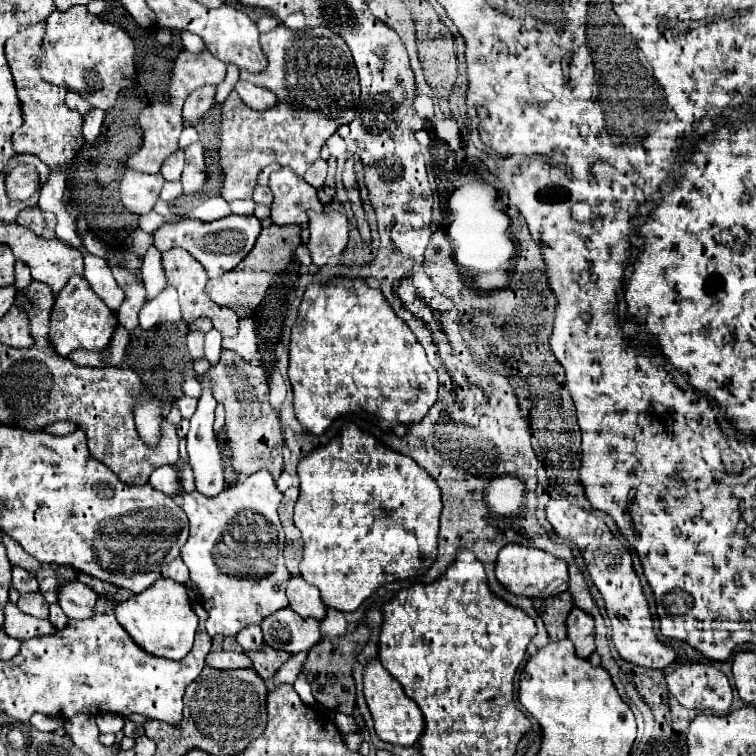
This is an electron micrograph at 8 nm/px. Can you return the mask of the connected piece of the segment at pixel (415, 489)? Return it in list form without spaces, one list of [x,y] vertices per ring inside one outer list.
[[[348,421],[330,443],[312,449],[298,461],[298,477],[300,497],[294,505],[294,525],[302,531],[304,541],[300,573],[310,585],[318,587],[326,607],[356,611],[380,585],[416,577],[436,559],[438,519],[442,511],[442,491],[436,479],[426,475],[414,459],[392,451],[372,433]]]

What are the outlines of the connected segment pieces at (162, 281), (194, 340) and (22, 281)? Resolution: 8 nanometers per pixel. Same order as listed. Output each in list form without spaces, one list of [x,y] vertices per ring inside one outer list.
[[[150,247],[148,253],[144,255],[144,265],[142,265],[142,281],[146,287],[146,299],[156,297],[164,287],[166,287],[166,273],[162,267],[162,259],[160,253]]]
[[[190,331],[188,337],[186,337],[186,343],[188,343],[190,355],[192,355],[194,361],[198,361],[198,359],[204,357],[204,333],[200,333],[200,331]]]
[[[16,261],[16,289],[22,289],[30,283],[30,267],[26,267],[24,263]]]

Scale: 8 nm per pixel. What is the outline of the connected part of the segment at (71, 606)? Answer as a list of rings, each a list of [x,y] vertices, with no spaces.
[[[70,581],[60,587],[58,603],[68,619],[90,619],[90,615],[94,615],[96,601],[98,593],[82,581]]]

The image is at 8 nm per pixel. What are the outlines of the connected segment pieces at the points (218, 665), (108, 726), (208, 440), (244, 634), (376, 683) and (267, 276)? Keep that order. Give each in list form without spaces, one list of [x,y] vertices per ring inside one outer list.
[[[212,651],[206,657],[206,663],[214,669],[236,669],[236,667],[250,667],[252,661],[244,653],[236,651]]]
[[[98,715],[96,723],[98,723],[100,733],[114,733],[116,735],[118,731],[122,731],[124,717],[120,717],[120,715]]]
[[[204,393],[198,401],[198,409],[192,415],[190,431],[186,435],[190,467],[194,471],[196,489],[206,497],[218,495],[226,485],[222,455],[218,449],[216,433],[212,431],[214,409],[216,409],[214,397],[210,393]]]
[[[244,627],[242,631],[238,631],[238,637],[236,637],[238,645],[246,651],[250,649],[260,649],[264,645],[262,641],[262,631],[260,627]]]
[[[378,659],[370,661],[368,667],[364,669],[364,697],[374,719],[376,735],[382,741],[404,745],[404,747],[412,747],[420,741],[422,729],[424,729],[424,715],[420,707],[410,697],[406,697],[402,685],[398,685],[396,679],[388,675],[388,671],[380,665]]]
[[[270,225],[264,227],[256,239],[254,251],[250,251],[250,255],[246,255],[246,259],[242,259],[242,263],[238,263],[238,267],[234,267],[234,271],[228,271],[226,275],[218,277],[218,279],[210,279],[206,285],[206,293],[210,295],[212,301],[226,305],[230,309],[236,311],[236,315],[240,319],[250,317],[252,311],[256,311],[256,307],[260,305],[272,275],[286,269],[286,265],[290,263],[294,249],[300,245],[300,227],[298,225]]]

